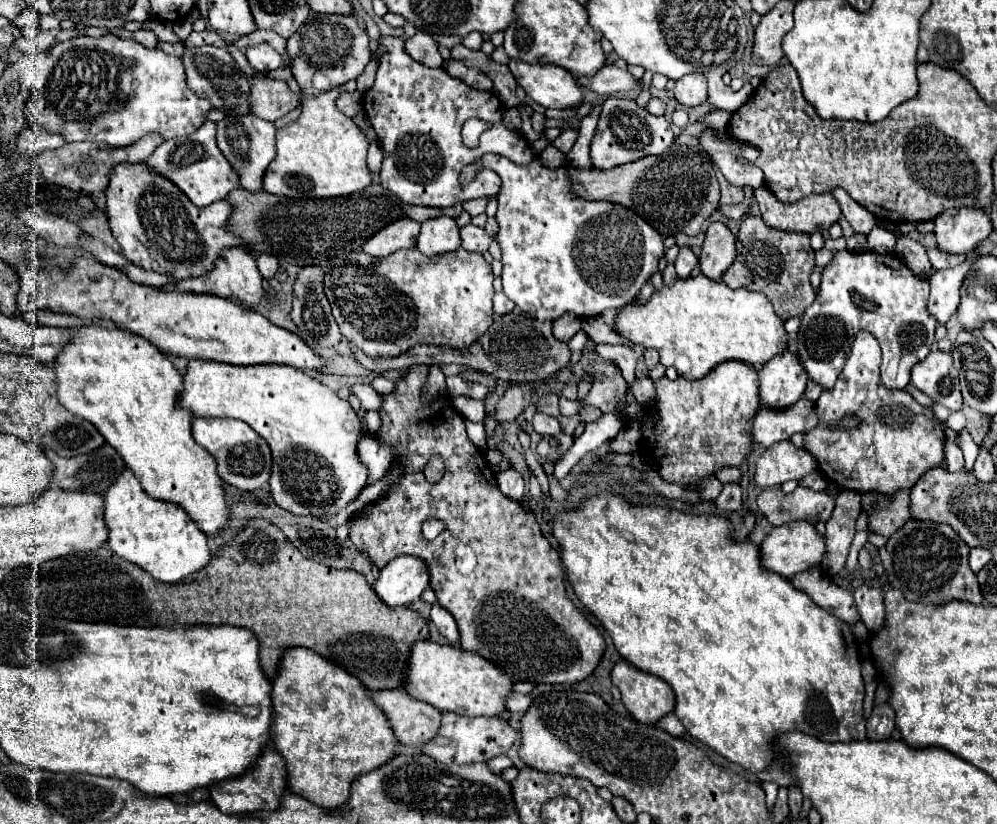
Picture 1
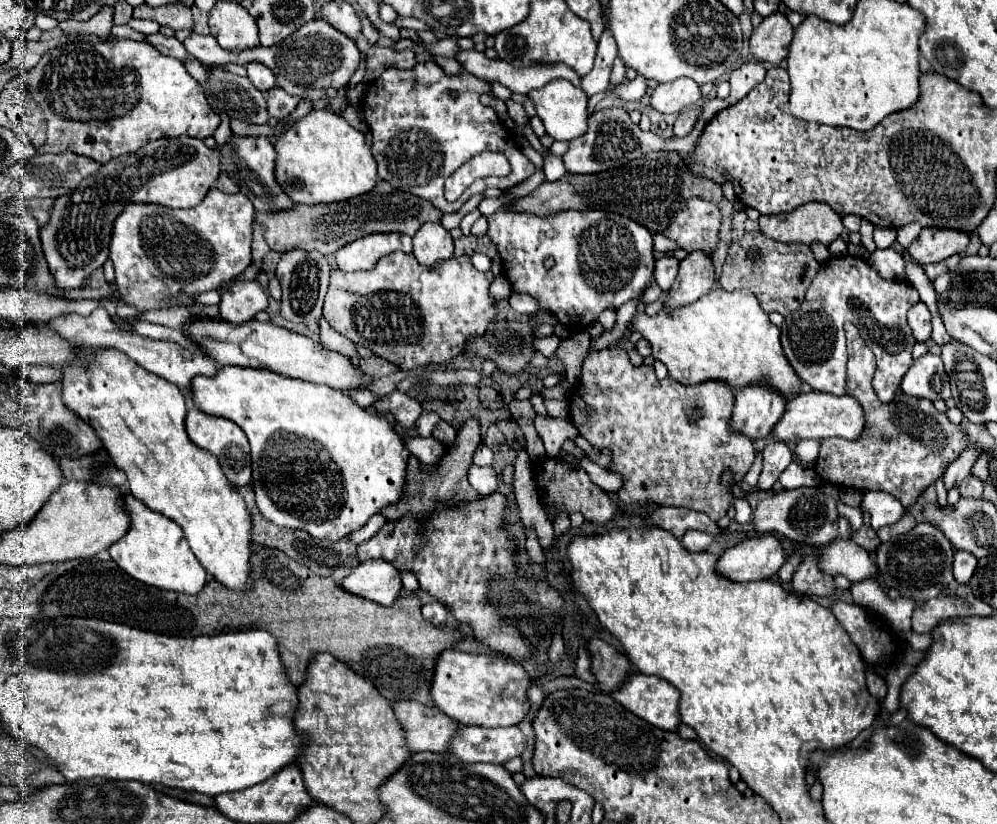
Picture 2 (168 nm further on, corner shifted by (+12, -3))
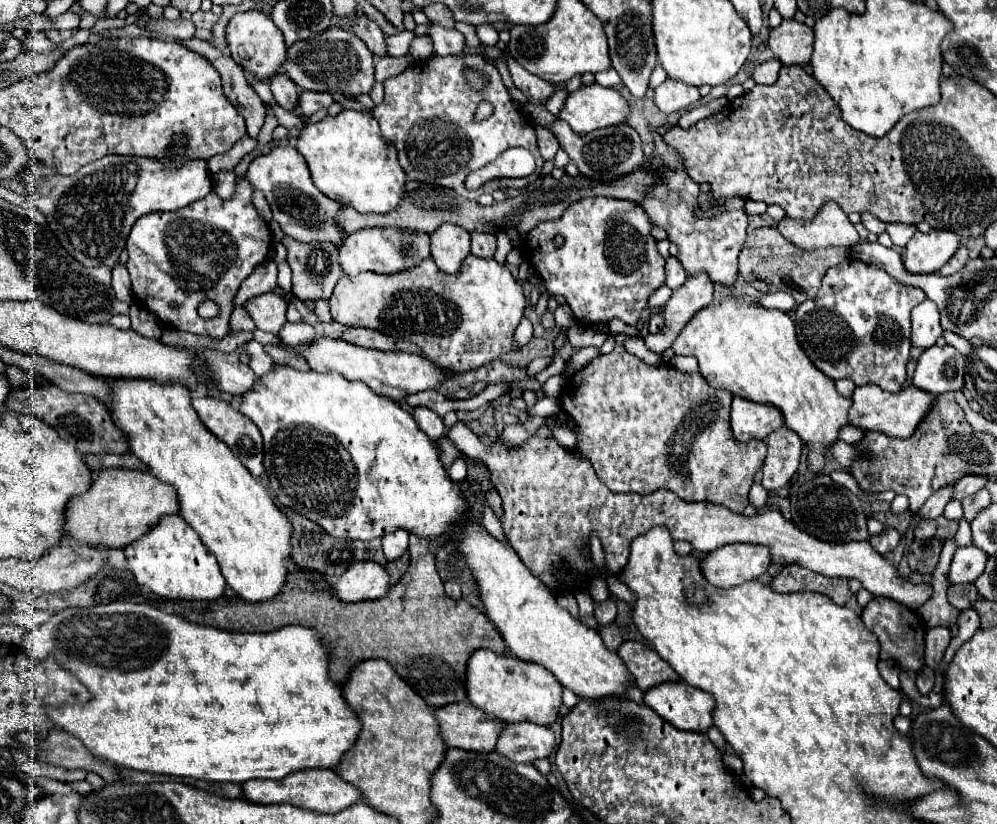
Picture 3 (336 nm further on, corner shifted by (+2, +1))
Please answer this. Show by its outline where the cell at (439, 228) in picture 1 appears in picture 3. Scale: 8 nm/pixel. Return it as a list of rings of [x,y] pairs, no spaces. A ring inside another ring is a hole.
[[[440,225],[430,235],[430,253],[444,273],[456,273],[470,253],[470,235],[458,225]]]

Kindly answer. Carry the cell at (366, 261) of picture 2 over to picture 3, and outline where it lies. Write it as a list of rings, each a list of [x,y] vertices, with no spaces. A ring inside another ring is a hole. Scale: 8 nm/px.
[[[362,229],[360,233],[350,233],[340,247],[340,265],[346,275],[358,275],[362,271],[374,273],[398,273],[430,257],[430,237],[428,233],[410,229]]]

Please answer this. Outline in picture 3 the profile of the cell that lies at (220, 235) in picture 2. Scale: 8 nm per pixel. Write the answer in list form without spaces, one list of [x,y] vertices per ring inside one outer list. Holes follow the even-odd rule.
[[[238,179],[234,195],[220,199],[216,191],[172,213],[148,213],[132,227],[126,251],[132,291],[140,305],[152,311],[162,323],[180,331],[198,335],[224,337],[232,313],[232,297],[240,283],[270,255],[270,227],[258,217],[252,203],[254,187],[246,179]],[[204,301],[214,301],[220,313],[212,319],[202,319],[198,307]]]

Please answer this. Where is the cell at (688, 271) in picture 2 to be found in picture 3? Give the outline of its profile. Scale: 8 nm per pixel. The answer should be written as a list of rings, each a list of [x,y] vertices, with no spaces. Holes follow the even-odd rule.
[[[708,273],[690,275],[680,289],[672,291],[672,297],[664,309],[666,325],[660,333],[644,337],[646,347],[652,349],[654,353],[666,351],[678,337],[680,329],[694,317],[694,313],[712,303],[712,293],[714,293],[714,283],[708,277]]]

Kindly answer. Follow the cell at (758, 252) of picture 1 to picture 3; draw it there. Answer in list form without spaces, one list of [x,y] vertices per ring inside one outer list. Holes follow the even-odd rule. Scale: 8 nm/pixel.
[[[760,227],[754,229],[748,237],[746,237],[746,245],[740,251],[740,265],[738,265],[738,273],[740,277],[750,283],[754,289],[762,291],[762,293],[778,293],[778,291],[788,291],[794,301],[800,305],[804,301],[810,301],[816,297],[824,273],[838,265],[840,261],[844,261],[850,255],[848,249],[838,247],[838,249],[812,249],[812,251],[804,251],[798,249],[796,245],[792,245],[788,239],[784,239],[778,229],[774,227]]]

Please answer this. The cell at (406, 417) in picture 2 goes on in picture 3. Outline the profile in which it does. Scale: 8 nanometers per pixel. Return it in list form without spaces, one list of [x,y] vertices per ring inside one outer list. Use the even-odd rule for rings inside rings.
[[[414,407],[412,417],[420,425],[420,429],[428,437],[432,437],[432,441],[438,441],[442,435],[446,435],[458,445],[464,455],[484,461],[492,475],[492,483],[502,497],[502,527],[508,541],[512,543],[524,565],[528,565],[528,569],[536,577],[556,587],[558,591],[564,591],[566,587],[576,589],[582,581],[588,579],[590,571],[596,571],[594,563],[586,561],[580,553],[580,545],[582,541],[588,541],[590,531],[596,531],[600,535],[606,555],[606,567],[612,575],[618,575],[628,561],[630,541],[656,525],[664,525],[668,527],[674,541],[688,541],[696,551],[702,553],[710,553],[728,543],[768,545],[772,549],[774,563],[800,565],[826,577],[858,579],[862,587],[872,591],[874,595],[894,599],[910,609],[918,609],[932,595],[932,587],[912,585],[868,541],[820,541],[800,531],[780,511],[764,511],[752,517],[744,517],[730,513],[726,507],[716,503],[688,503],[666,489],[650,495],[612,493],[602,481],[598,481],[592,463],[582,453],[560,447],[556,439],[530,437],[516,451],[508,451],[504,445],[482,445],[476,435],[460,421],[446,431],[442,425],[442,417],[438,417],[428,407]]]

